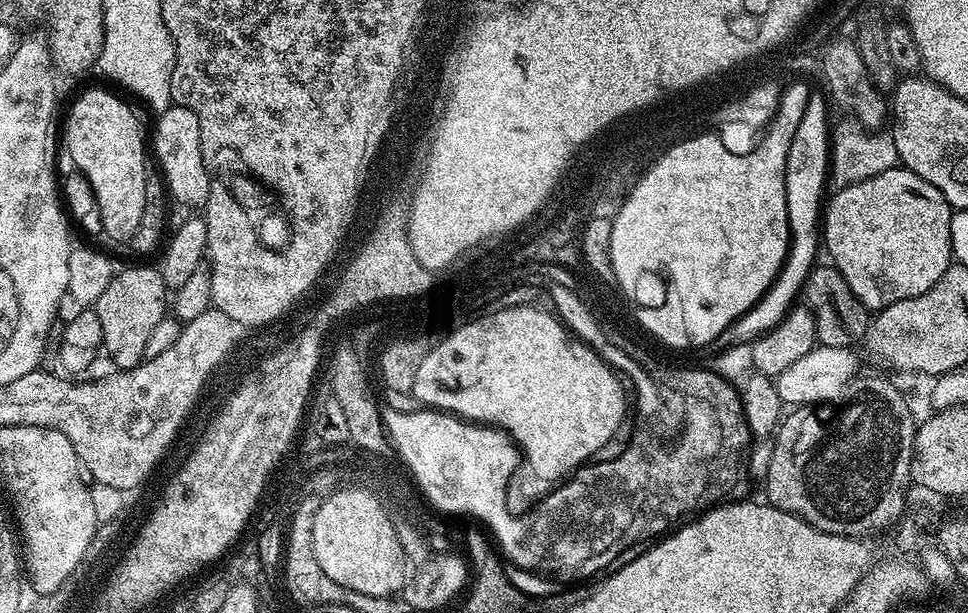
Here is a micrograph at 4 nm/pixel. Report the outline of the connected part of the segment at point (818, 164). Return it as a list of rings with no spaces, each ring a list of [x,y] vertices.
[[[814,90],[809,93],[806,109],[801,121],[798,122],[798,129],[794,132],[794,139],[786,158],[787,220],[790,243],[784,265],[771,287],[760,297],[759,303],[748,309],[734,325],[728,327],[722,334],[718,334],[714,344],[721,351],[734,345],[749,343],[772,329],[785,316],[788,309],[793,307],[794,298],[799,297],[815,265],[816,250],[820,248],[820,219],[824,200],[822,194],[830,172],[830,131],[828,132],[826,120],[826,104],[828,105],[828,102],[822,92],[820,94]]]

